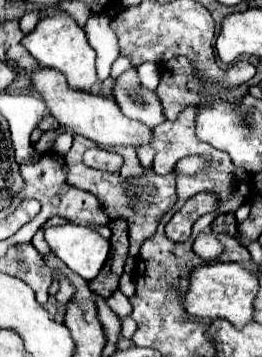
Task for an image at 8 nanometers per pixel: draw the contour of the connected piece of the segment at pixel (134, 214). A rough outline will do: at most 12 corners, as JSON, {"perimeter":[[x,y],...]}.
{"perimeter":[[122,147],[116,173],[64,157],[70,185],[96,195],[110,221],[128,221],[128,255],[176,203],[174,175],[142,167]]}

